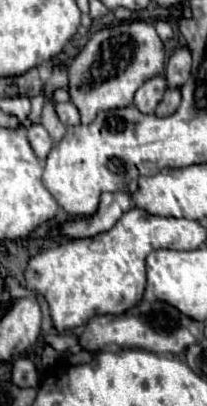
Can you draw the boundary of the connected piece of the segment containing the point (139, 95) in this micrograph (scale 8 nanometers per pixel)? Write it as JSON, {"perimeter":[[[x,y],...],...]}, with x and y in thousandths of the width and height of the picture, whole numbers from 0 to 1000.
{"perimeter":[[[768,185],[729,190],[720,200],[700,200],[700,209],[681,209],[681,219],[662,219],[652,264],[681,268],[681,278],[749,278],[797,219],[807,219],[797,190]]]}

